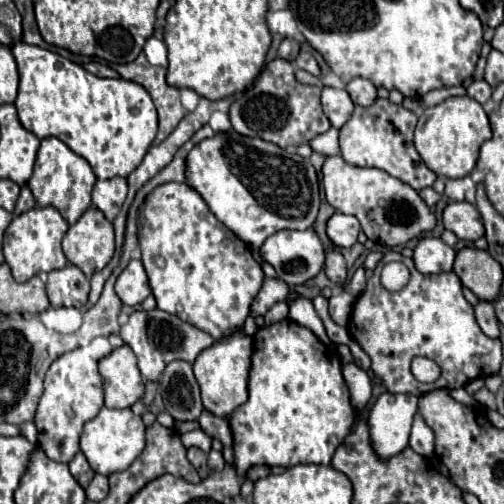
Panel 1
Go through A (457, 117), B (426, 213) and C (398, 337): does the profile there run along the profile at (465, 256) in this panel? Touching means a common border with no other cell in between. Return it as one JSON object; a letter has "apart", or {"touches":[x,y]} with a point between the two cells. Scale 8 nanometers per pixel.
{"A":"apart","B":"apart","C":{"touches":[458,277]}}

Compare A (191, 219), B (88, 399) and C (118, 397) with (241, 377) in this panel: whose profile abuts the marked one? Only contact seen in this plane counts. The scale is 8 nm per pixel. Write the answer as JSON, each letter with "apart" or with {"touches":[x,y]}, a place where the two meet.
{"A":{"touches":[228,333]},"B":"apart","C":"apart"}

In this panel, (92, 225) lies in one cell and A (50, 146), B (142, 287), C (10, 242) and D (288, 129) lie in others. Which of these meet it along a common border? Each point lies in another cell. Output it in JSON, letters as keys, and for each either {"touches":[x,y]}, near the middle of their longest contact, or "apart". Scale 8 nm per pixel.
{"A":{"touches":[80,216]},"B":"apart","C":{"touches":[62,246]},"D":"apart"}

